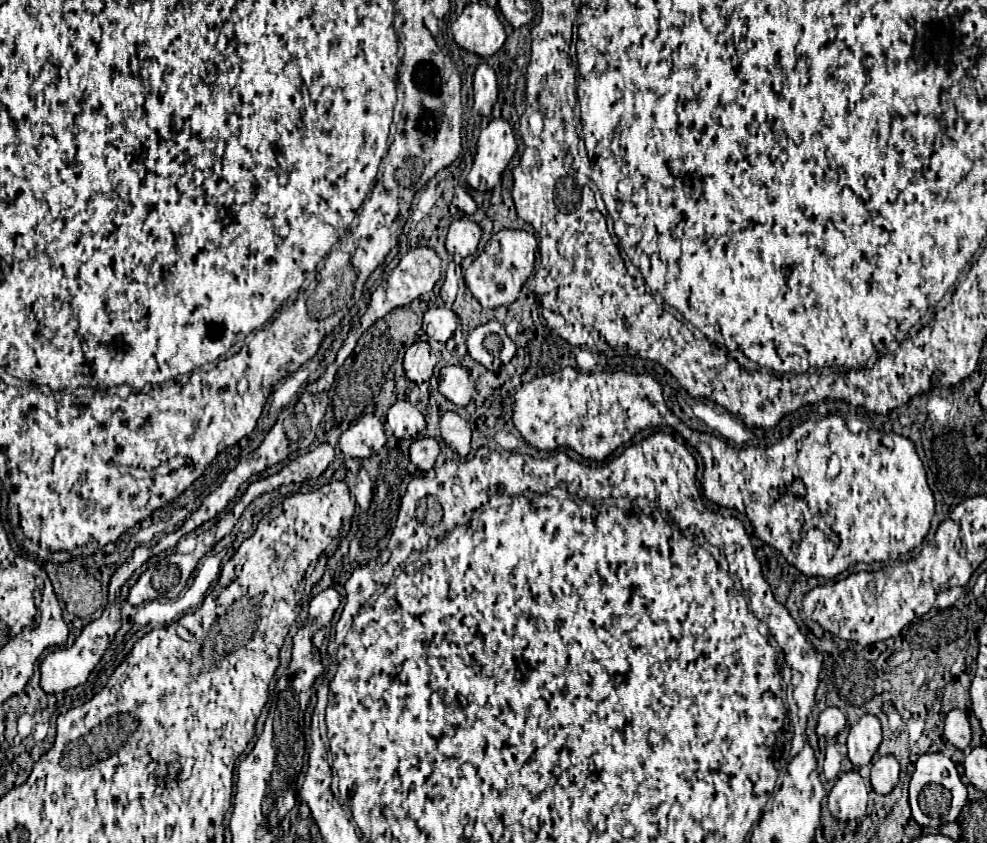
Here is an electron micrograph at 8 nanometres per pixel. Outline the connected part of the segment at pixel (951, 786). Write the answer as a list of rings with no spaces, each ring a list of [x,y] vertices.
[[[926,753],[926,755],[918,757],[908,791],[910,791],[912,817],[916,823],[920,823],[924,827],[928,827],[928,825],[940,827],[940,825],[946,825],[948,821],[954,821],[960,815],[960,811],[966,803],[966,795],[968,795],[966,785],[960,781],[954,761],[944,757],[942,753]]]

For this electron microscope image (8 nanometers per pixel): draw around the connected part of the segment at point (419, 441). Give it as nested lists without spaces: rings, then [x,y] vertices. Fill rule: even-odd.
[[[416,437],[410,445],[410,461],[424,473],[434,467],[438,453],[440,453],[440,445],[436,439],[430,437]]]

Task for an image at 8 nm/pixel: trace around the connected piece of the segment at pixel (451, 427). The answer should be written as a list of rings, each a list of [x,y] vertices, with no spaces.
[[[446,411],[440,419],[440,431],[444,443],[458,453],[460,457],[466,457],[470,453],[470,425],[454,411]]]

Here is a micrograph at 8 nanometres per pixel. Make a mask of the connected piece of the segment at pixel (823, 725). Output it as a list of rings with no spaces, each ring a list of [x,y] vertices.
[[[826,707],[820,713],[816,733],[820,737],[836,737],[844,729],[844,725],[846,725],[846,715],[838,707]]]

